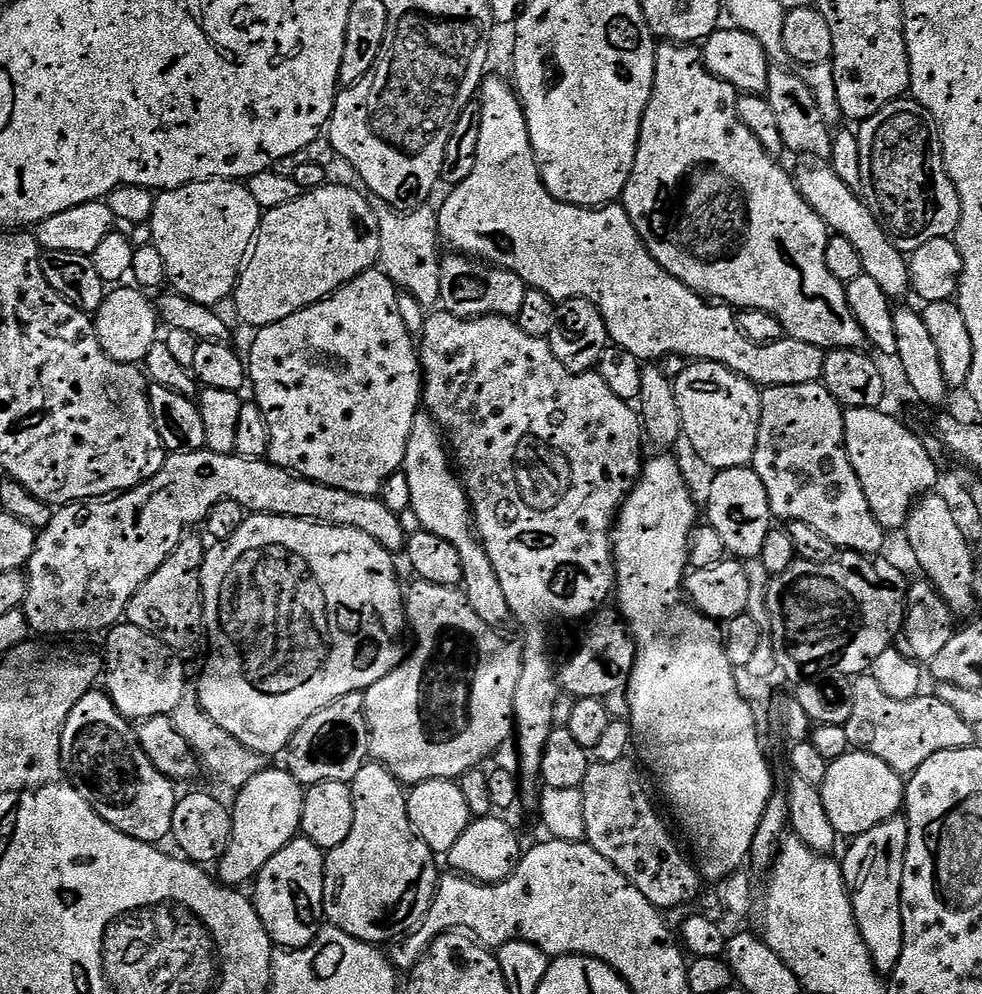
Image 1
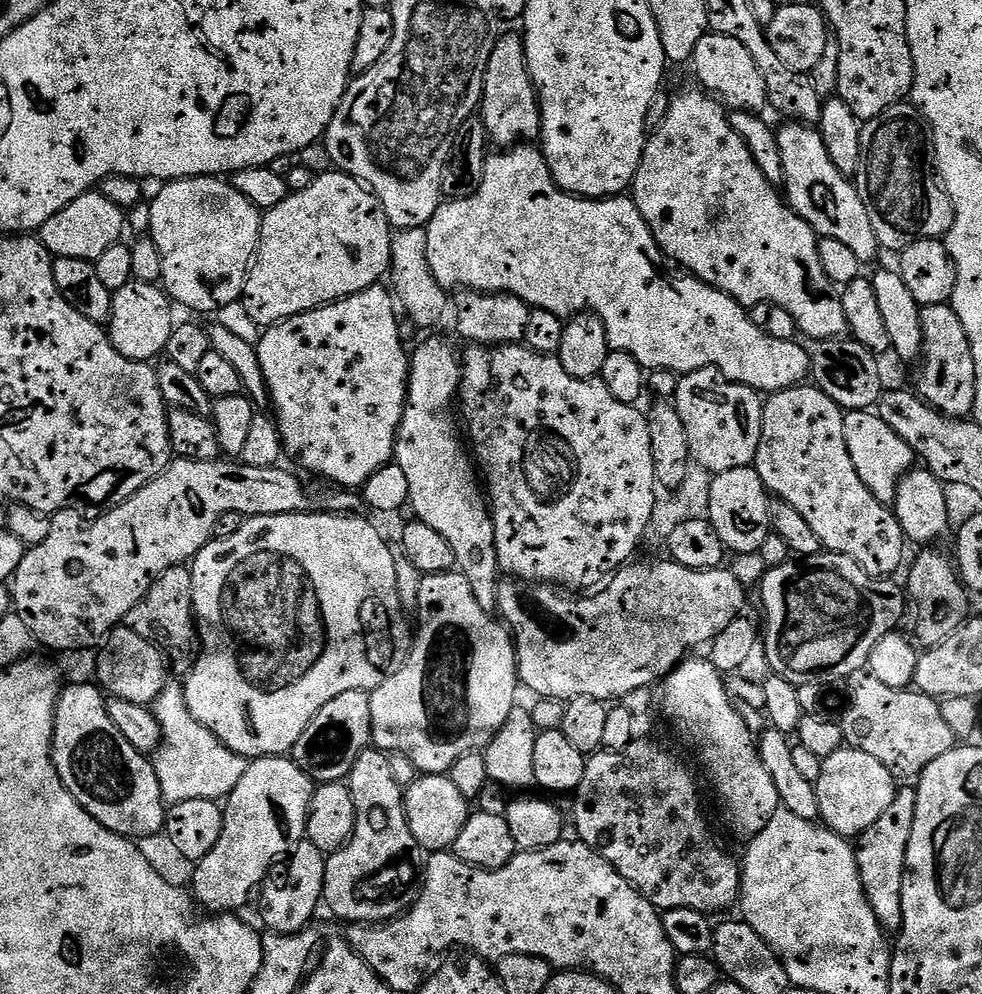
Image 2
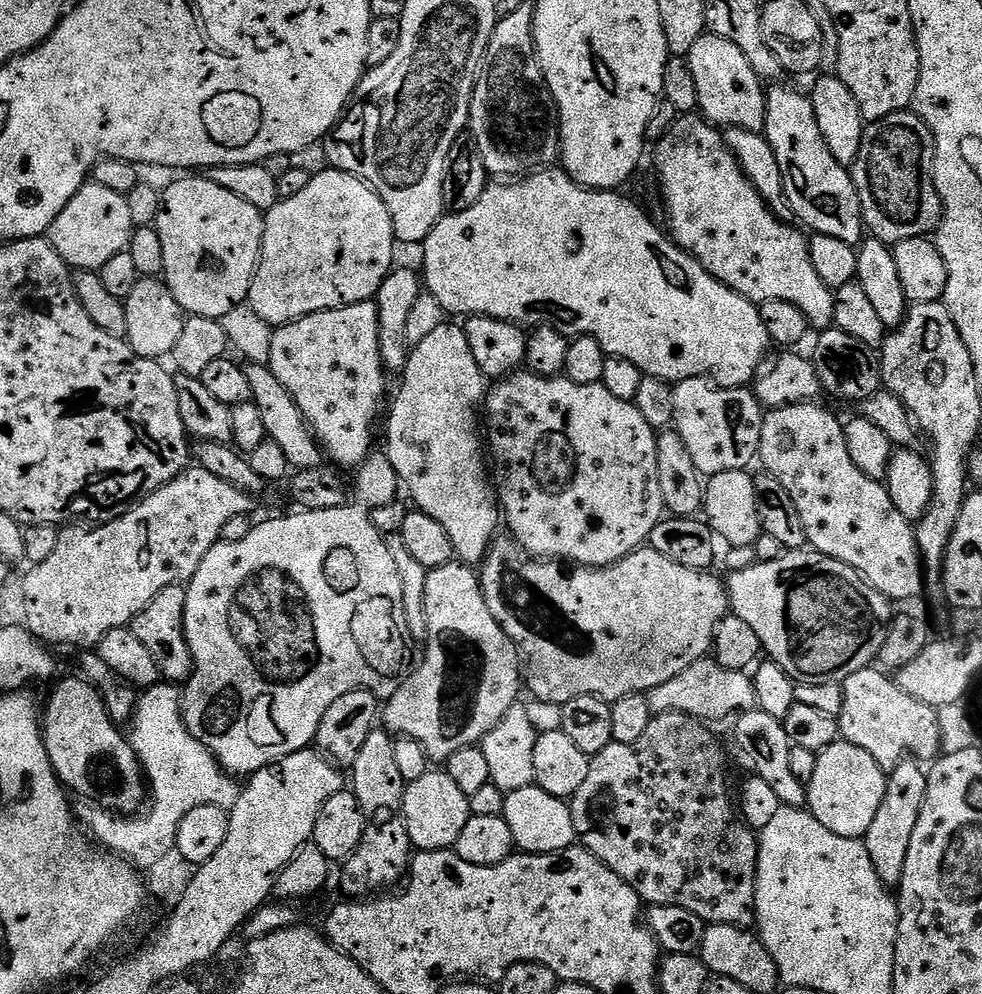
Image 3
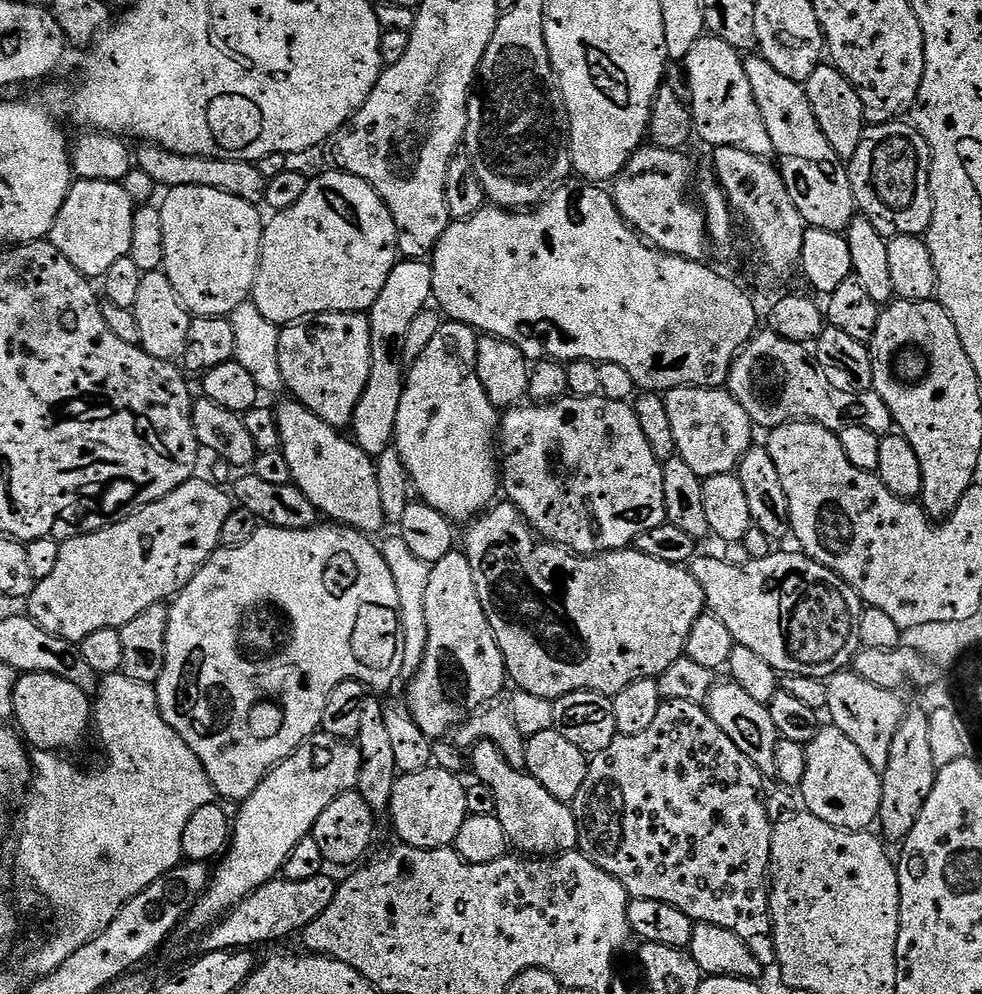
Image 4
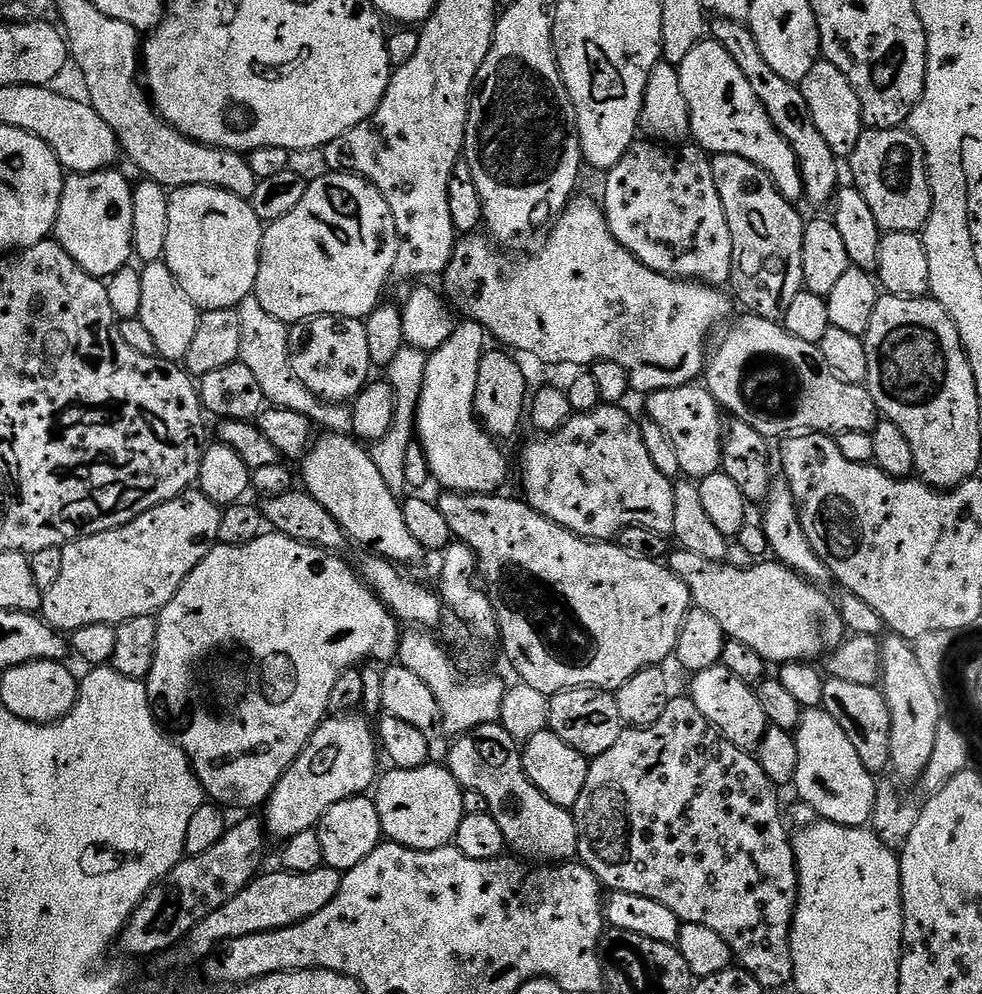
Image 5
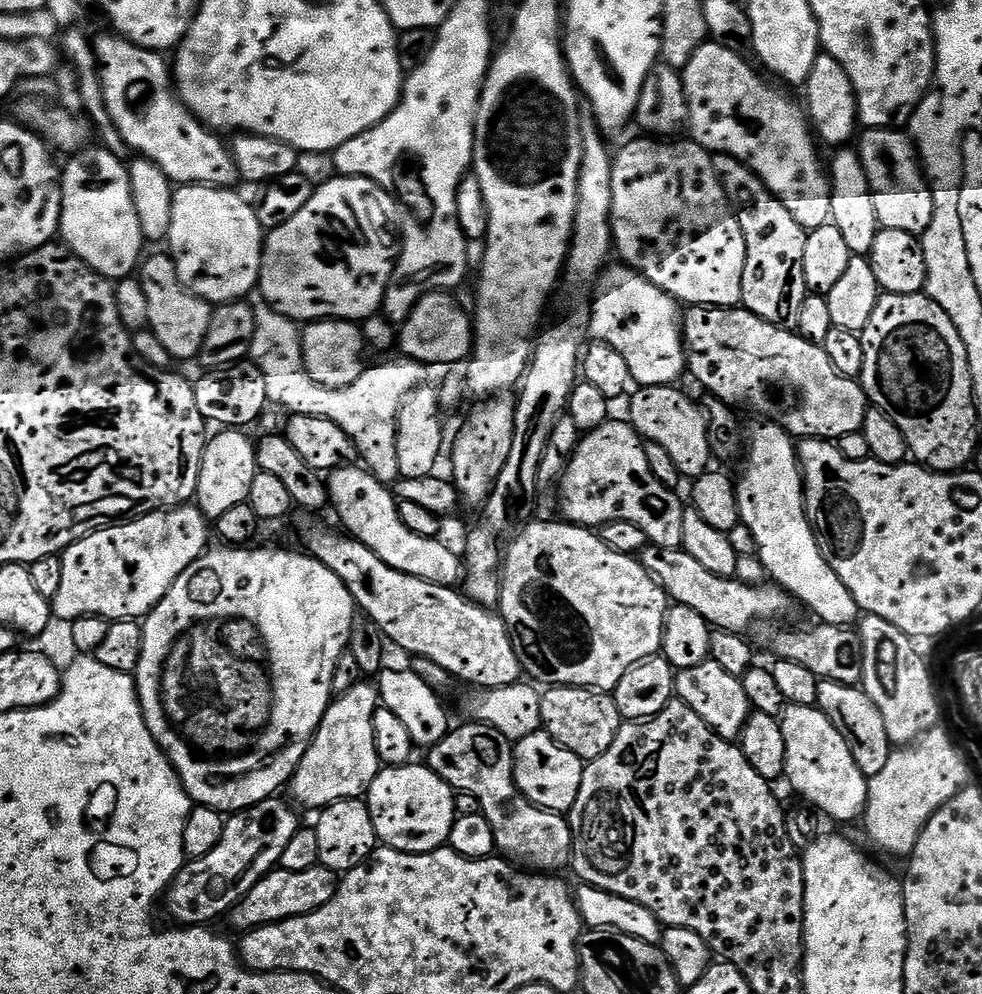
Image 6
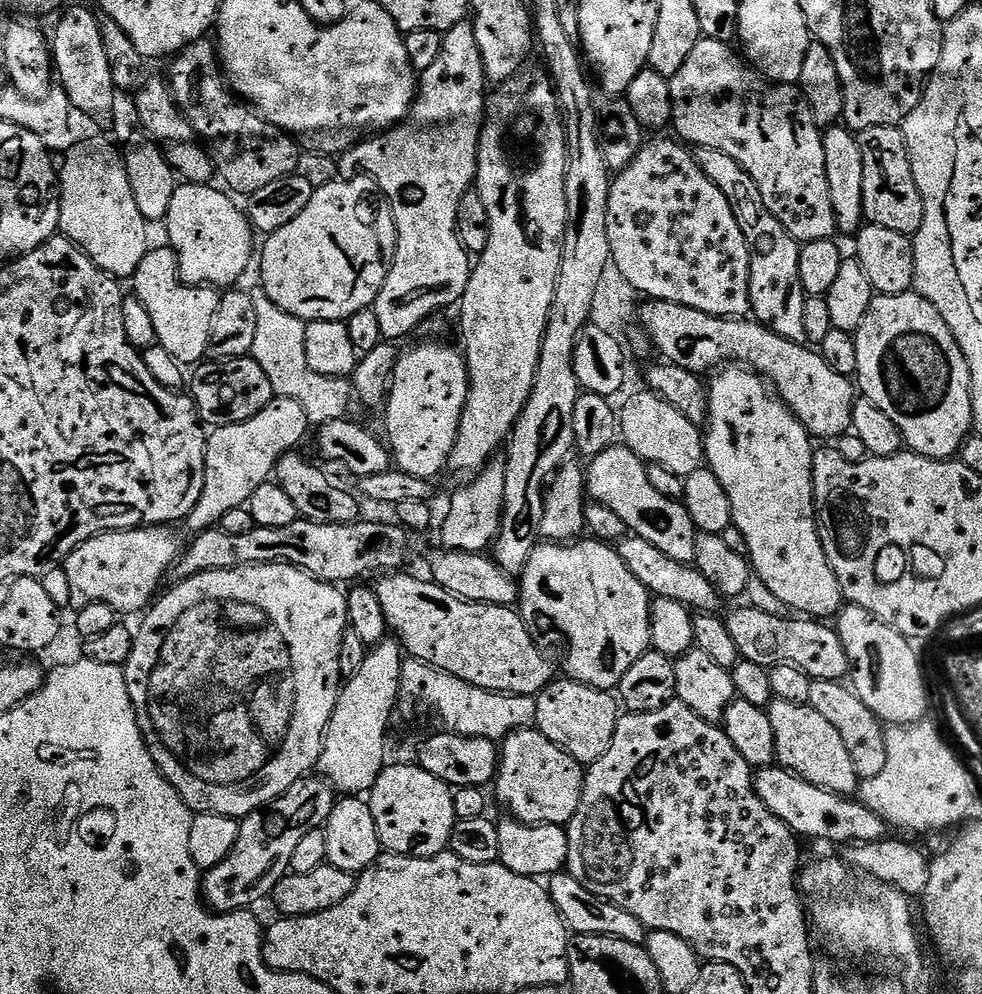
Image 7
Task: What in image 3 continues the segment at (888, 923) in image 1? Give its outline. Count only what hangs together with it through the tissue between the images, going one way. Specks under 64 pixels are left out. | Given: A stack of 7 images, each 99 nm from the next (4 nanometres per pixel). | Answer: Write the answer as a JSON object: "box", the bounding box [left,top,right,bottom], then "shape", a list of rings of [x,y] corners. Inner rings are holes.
{"box":[862,758,928,886],"shape":[[[905,758],[893,772],[887,773],[888,785],[882,806],[878,806],[878,814],[874,814],[874,822],[870,822],[870,830],[862,838],[878,878],[882,878],[887,886],[900,883],[902,870],[906,866],[906,850],[910,850],[910,838],[914,838],[914,826],[918,826],[922,802],[926,802],[928,772],[919,767],[923,768],[915,759]]]}

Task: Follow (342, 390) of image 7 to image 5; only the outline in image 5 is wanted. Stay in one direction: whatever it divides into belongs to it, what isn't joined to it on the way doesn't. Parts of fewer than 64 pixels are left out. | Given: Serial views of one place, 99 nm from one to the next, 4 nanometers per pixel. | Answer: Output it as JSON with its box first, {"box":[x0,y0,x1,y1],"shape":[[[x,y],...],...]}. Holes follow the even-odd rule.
{"box":[236,295,428,494],"shape":[[[256,295],[245,298],[236,308],[238,314],[238,326],[242,329],[242,350],[239,363],[244,364],[254,373],[258,387],[262,389],[265,401],[271,407],[294,410],[294,414],[302,414],[313,425],[322,427],[328,432],[341,434],[351,433],[352,413],[344,404],[330,404],[327,400],[320,400],[302,382],[295,380],[290,366],[290,342],[288,341],[289,325],[283,320],[274,318],[258,302]],[[405,346],[398,350],[396,357],[386,366],[387,383],[392,385],[392,391],[396,393],[396,420],[392,428],[381,440],[371,445],[370,451],[374,466],[382,470],[382,478],[390,486],[390,490],[397,494],[403,493],[408,488],[406,482],[406,450],[414,442],[414,429],[416,426],[416,406],[420,401],[422,382],[426,378],[426,362],[428,357],[422,349]]]}

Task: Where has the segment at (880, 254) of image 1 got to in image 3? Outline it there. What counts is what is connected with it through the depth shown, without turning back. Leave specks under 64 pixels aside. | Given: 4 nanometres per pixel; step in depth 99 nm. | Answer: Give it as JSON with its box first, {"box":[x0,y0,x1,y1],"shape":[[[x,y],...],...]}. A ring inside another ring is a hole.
{"box":[763,86,866,245],"shape":[[[780,86],[769,87],[766,92],[763,133],[778,158],[778,166],[782,166],[784,193],[791,215],[796,215],[809,233],[859,245],[865,239],[866,229],[851,171],[843,168],[826,147],[811,99],[792,88],[776,87]]]}

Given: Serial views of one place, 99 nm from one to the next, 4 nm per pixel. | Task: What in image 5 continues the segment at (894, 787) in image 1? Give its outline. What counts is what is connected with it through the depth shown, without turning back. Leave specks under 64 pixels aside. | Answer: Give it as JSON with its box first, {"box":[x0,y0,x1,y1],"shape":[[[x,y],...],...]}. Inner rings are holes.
{"box":[794,707,878,828],"shape":[[[823,707],[806,708],[794,733],[798,748],[798,770],[794,789],[817,812],[820,820],[847,828],[865,827],[872,819],[878,791],[877,777],[862,766],[858,750],[846,738],[842,726]]]}

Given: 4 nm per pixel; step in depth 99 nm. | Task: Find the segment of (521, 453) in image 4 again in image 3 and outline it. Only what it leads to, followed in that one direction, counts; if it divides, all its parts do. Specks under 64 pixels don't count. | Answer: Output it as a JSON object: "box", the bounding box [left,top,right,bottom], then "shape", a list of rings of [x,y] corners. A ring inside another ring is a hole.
{"box":[482,370,666,568],"shape":[[[517,370],[487,389],[482,412],[483,415],[484,412],[488,415],[486,444],[490,449],[490,464],[494,469],[494,487],[502,509],[502,520],[506,528],[508,524],[507,531],[512,539],[517,540],[529,556],[553,562],[567,562],[569,565],[581,568],[604,568],[648,544],[648,535],[666,516],[666,509],[662,502],[662,489],[658,487],[658,450],[656,449],[658,432],[646,422],[633,401],[614,398],[614,394],[610,394],[610,390],[606,390],[606,386],[602,383],[575,384],[563,375],[535,376],[530,371]]]}

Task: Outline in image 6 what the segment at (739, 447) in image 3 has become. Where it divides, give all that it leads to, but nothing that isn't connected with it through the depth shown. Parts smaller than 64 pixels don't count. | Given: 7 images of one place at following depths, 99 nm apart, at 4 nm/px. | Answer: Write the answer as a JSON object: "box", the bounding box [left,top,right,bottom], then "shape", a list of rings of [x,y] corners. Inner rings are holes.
{"box":[627,386,714,478],"shape":[[[676,386],[637,387],[636,393],[631,393],[632,405],[629,406],[627,415],[641,438],[657,443],[670,454],[681,477],[695,478],[709,471],[711,464],[708,463],[713,463],[714,460],[708,437],[708,418],[697,401],[695,404],[686,393],[679,392],[678,389]]]}

